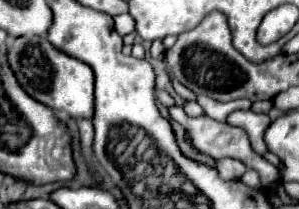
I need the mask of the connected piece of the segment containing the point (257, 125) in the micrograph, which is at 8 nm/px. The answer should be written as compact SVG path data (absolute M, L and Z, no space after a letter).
M235 110L229 118L227 124L231 126L239 126L249 134L251 146L257 154L265 154L267 152L267 144L265 144L265 128L269 128L271 120L267 114L255 114L253 110Z

